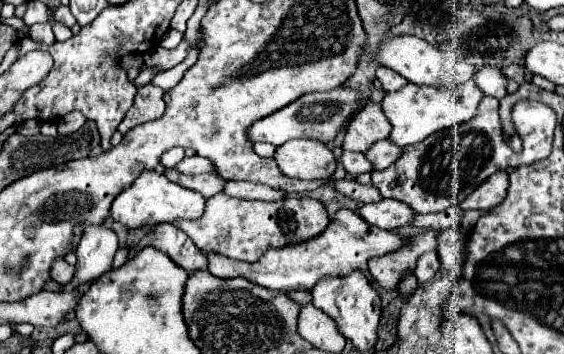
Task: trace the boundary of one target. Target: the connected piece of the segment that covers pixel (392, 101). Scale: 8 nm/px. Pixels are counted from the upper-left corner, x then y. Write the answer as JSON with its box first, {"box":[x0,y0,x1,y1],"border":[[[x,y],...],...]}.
{"box":[383,80,483,148],"border":[[[469,80],[457,88],[435,88],[435,86],[407,84],[397,92],[389,92],[383,98],[383,112],[393,126],[389,140],[395,146],[405,148],[409,144],[425,140],[429,134],[433,134],[437,130],[459,126],[475,116],[477,104],[481,98],[483,98],[483,92],[475,86],[473,80]]]}

